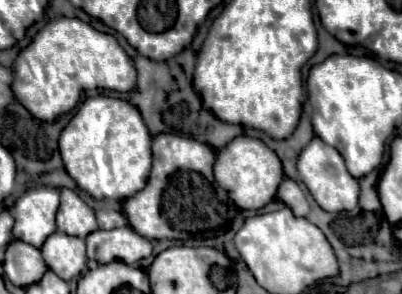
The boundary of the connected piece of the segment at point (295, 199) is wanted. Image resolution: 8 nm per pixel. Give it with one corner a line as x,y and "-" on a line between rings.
283,179
277,191
277,199
281,199
289,209
293,209
295,217
307,217
309,215
309,203
305,199
305,193
301,191
299,183
293,179

